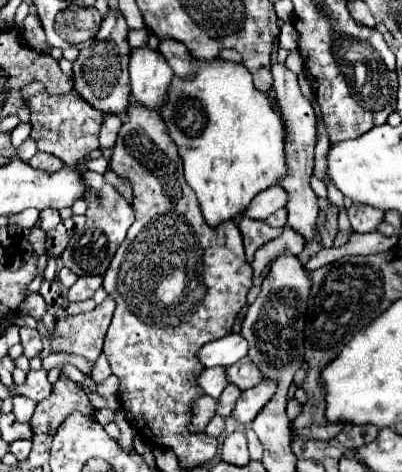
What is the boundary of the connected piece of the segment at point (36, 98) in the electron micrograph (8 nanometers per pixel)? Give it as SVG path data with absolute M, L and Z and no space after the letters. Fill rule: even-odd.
M34 81L22 89L22 96L30 109L30 123L32 123L30 137L36 141L38 151L56 155L58 159L64 161L64 165L74 167L80 161L88 159L88 155L98 149L102 113L90 109L90 105L86 105L86 101L78 97L78 93L50 95L46 93L42 83Z

